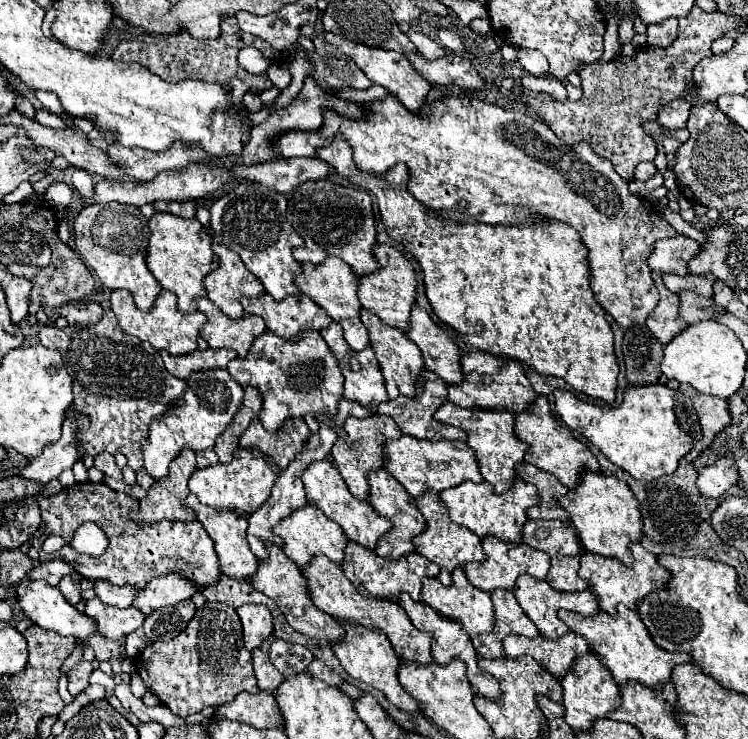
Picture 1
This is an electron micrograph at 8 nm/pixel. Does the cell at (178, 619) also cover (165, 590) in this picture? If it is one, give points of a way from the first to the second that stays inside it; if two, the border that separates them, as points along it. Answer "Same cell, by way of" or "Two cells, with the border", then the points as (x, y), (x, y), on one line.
Two cells, with the border (145, 616), (150, 616), (155, 610), (160, 610), (169, 606), (174, 606), (178, 603), (181, 603), (182, 601), (186, 601), (187, 598), (192, 598)

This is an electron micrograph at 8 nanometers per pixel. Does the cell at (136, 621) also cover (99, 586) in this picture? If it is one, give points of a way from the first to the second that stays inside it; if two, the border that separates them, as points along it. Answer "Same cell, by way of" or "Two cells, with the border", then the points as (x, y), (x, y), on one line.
Two cells, with the border (96, 596), (98, 597), (98, 599), (100, 599), (100, 601), (103, 601), (105, 604), (110, 604), (121, 608), (132, 606)

